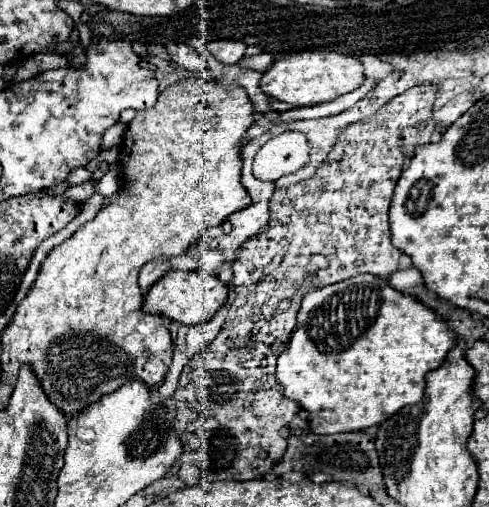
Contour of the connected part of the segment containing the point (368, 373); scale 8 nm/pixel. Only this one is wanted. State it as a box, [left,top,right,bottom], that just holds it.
[276,274,454,434]

